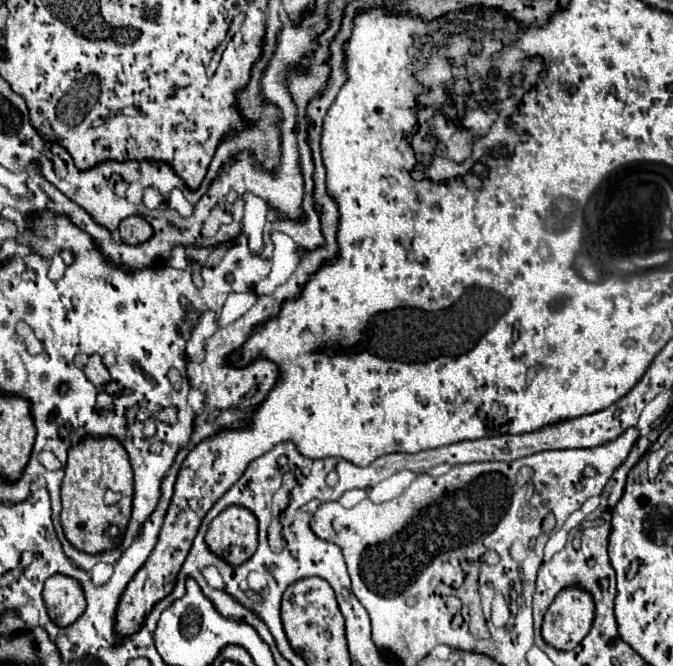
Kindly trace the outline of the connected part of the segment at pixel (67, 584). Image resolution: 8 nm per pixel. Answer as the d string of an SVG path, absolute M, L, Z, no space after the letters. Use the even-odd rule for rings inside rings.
M62 574L48 578L42 590L42 596L44 596L44 604L50 620L60 628L74 624L84 614L86 600L80 584L74 578L68 578Z

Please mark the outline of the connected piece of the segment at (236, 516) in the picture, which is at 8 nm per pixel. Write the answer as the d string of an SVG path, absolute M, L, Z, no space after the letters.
M242 506L226 508L210 522L206 544L224 562L232 566L244 564L258 546L256 516Z

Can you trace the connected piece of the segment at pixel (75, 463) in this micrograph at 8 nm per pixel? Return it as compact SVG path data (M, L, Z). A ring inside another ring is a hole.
M84 438L78 446L72 446L68 452L68 464L64 468L66 476L61 484L62 511L60 520L68 542L86 554L100 554L116 548L108 536L104 536L104 528L108 524L128 526L132 516L132 468L128 462L128 454L122 444L114 438ZM104 492L120 492L122 500L116 506L104 504Z

